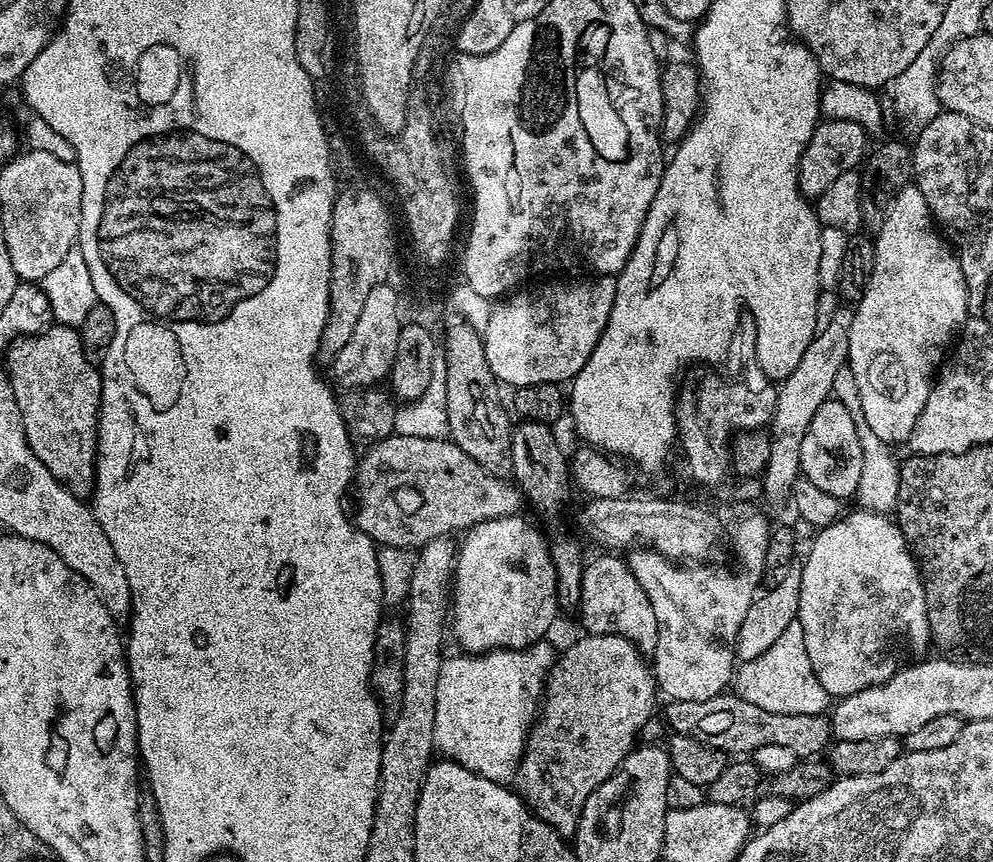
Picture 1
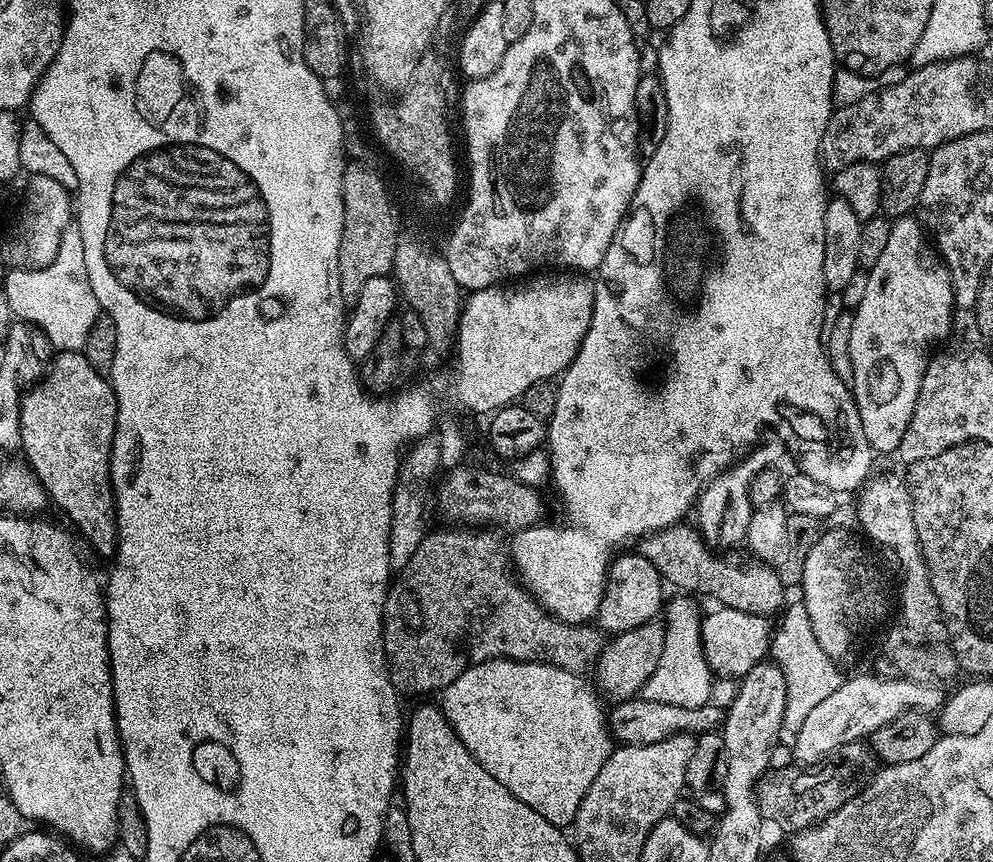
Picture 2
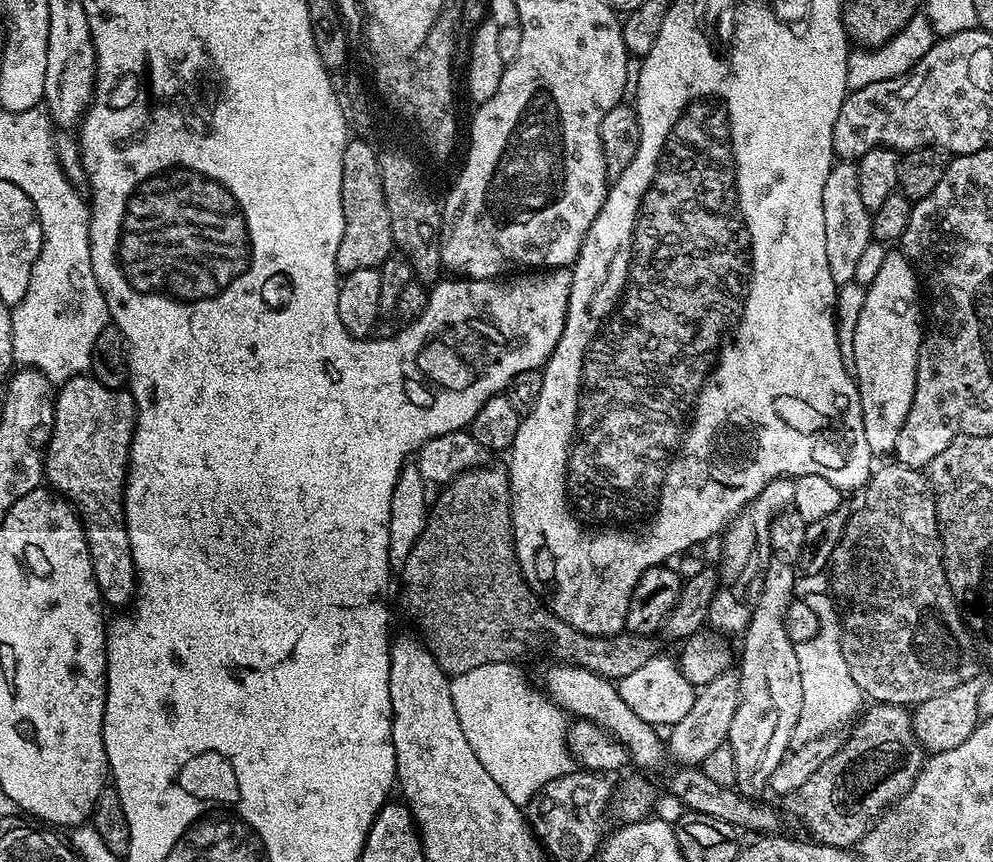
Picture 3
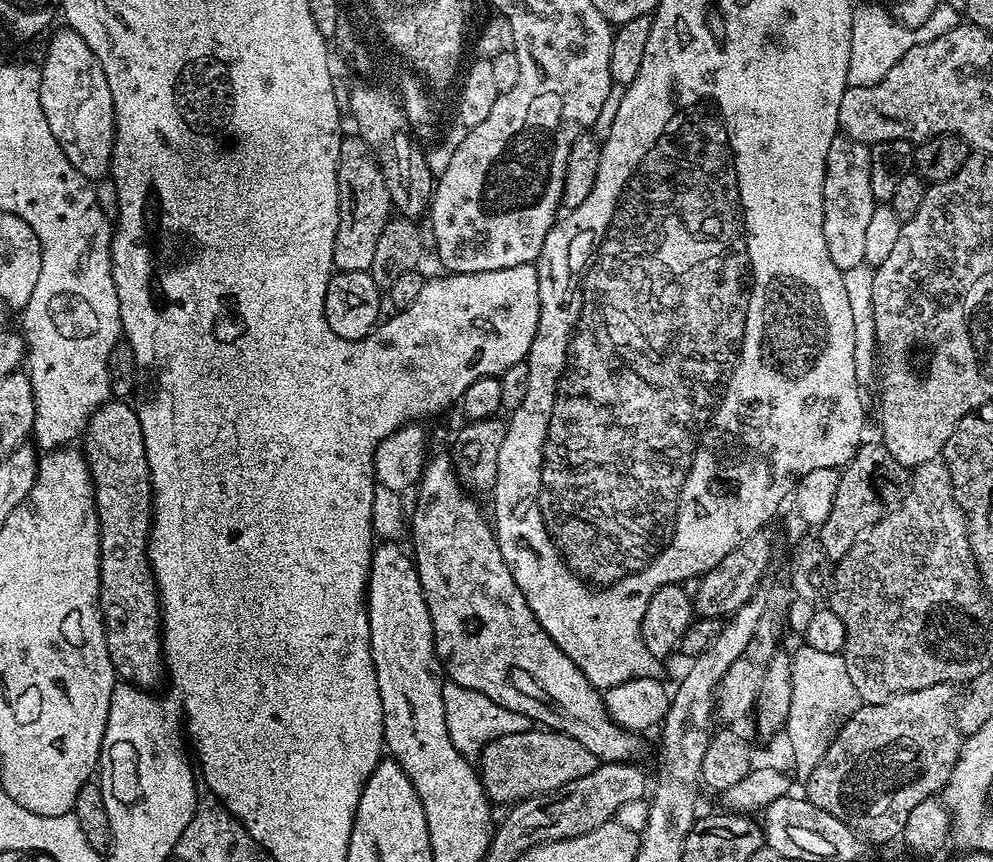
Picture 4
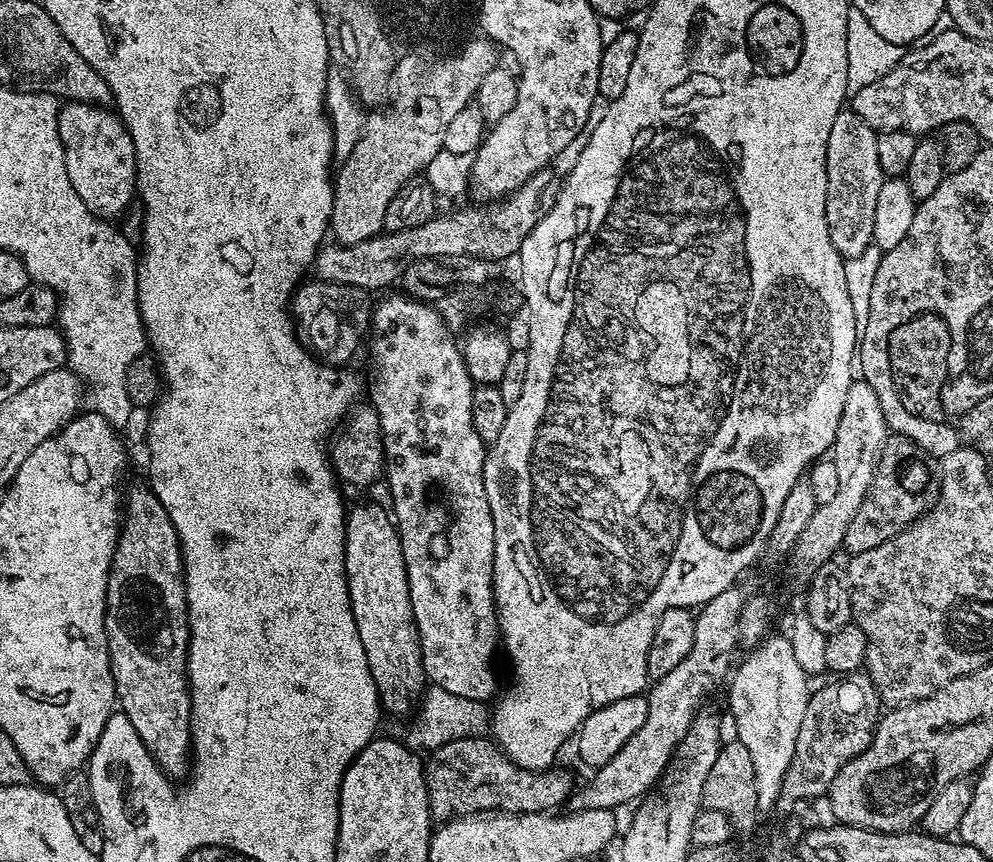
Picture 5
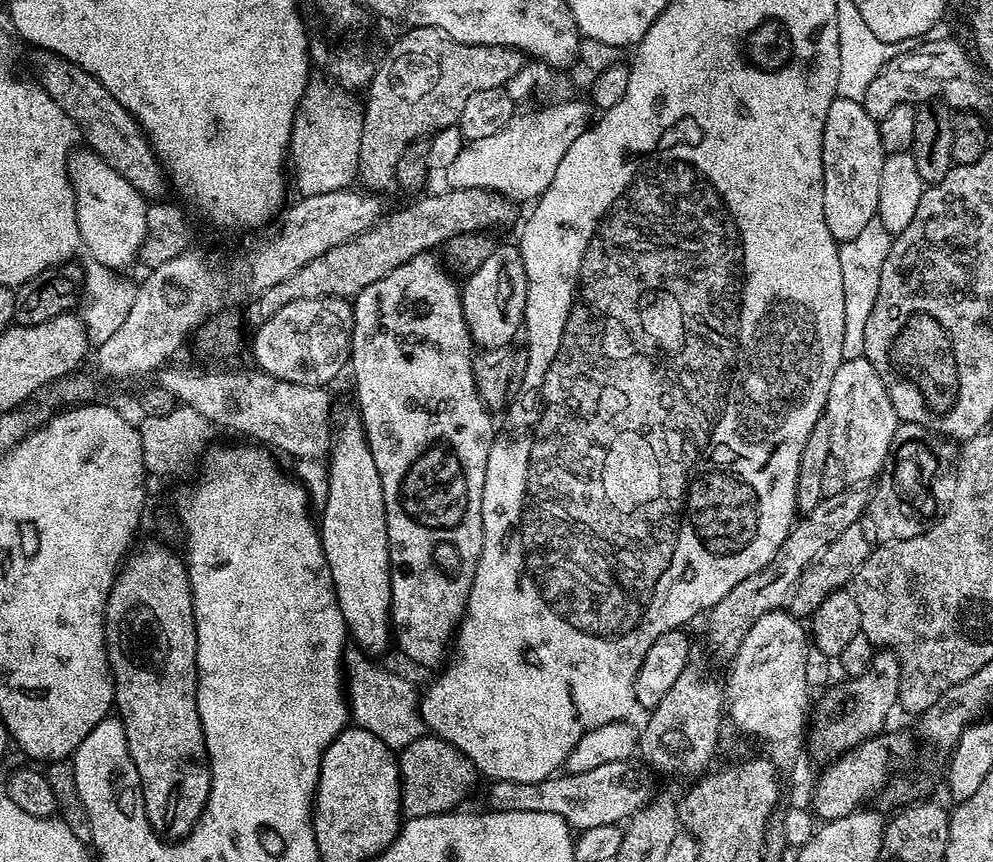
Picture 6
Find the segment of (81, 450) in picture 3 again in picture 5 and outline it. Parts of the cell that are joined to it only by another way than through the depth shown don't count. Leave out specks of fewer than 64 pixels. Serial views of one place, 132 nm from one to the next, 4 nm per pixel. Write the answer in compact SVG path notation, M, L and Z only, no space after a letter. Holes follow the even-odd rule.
M147 483L127 485L120 537L108 571L104 625L119 711L169 778L187 777L192 747L188 599L180 539Z

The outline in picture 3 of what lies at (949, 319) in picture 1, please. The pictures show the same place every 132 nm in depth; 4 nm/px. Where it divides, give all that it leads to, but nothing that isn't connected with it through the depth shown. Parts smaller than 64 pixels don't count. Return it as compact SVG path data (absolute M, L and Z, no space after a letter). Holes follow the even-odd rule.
M895 251L886 252L885 261L879 267L878 274L866 287L862 314L858 314L858 326L854 326L854 358L850 362L862 406L862 426L866 426L866 443L876 458L884 458L880 456L887 452L888 455L895 453L902 422L906 422L906 414L910 414L910 402L914 402L918 354L926 331L926 316L923 311L920 313L922 284L918 273L903 251Z

